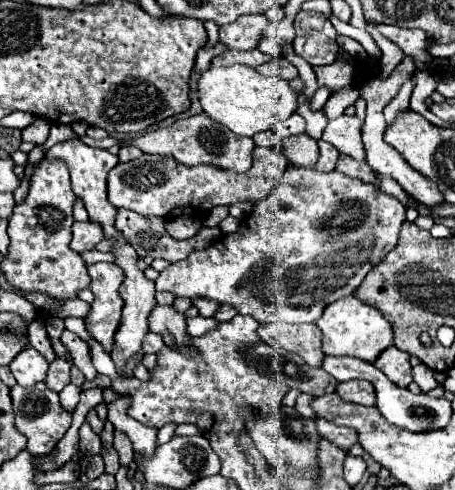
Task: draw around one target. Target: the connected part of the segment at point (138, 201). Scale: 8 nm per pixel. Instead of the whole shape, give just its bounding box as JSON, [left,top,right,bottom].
[107,148,289,218]

